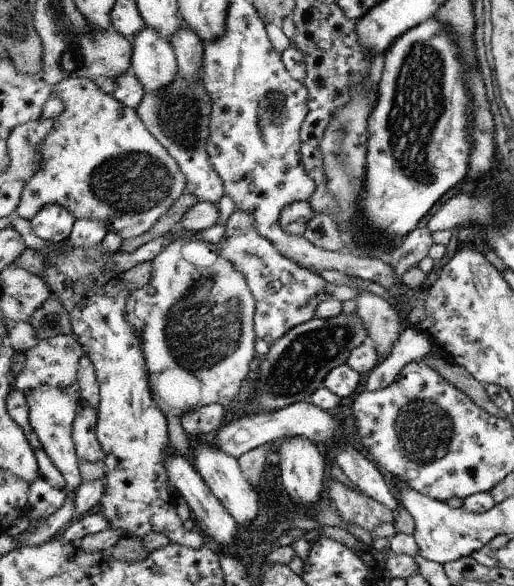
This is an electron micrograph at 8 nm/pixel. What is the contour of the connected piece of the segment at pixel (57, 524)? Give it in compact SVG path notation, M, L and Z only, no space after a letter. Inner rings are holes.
M67 487L63 507L60 507L52 517L49 517L46 521L40 523L40 525L38 525L38 529L36 529L34 533L21 537L20 548L45 543L47 540L61 534L62 531L66 530L70 526L71 521L76 516L73 505L75 491L76 489L73 490L72 488Z

